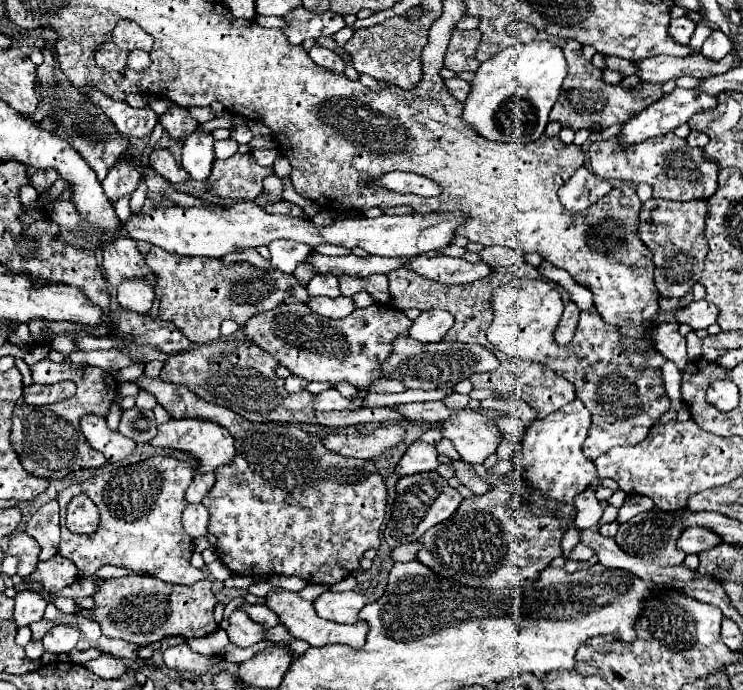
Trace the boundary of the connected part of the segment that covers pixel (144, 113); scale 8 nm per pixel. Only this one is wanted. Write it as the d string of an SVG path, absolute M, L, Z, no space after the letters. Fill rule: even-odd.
M80 89L80 93L120 129L126 137L146 137L152 133L156 125L156 113L150 107L136 109L130 107L126 101L116 101L106 97L106 93L100 93L98 89Z

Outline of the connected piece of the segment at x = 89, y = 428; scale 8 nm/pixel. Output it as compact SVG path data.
M96 415L84 417L80 421L80 431L84 433L84 437L88 437L88 445L92 445L92 449L100 451L112 463L128 457L136 445L132 439L126 439L124 435L112 431L106 425L104 417L96 417Z

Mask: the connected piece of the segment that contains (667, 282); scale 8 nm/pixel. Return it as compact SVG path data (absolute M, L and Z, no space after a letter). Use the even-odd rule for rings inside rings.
M648 199L640 211L640 239L654 253L654 281L662 297L684 297L704 271L708 239L704 237L708 205L706 201L664 201Z

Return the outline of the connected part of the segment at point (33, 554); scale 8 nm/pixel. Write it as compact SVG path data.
M20 531L20 533L14 533L10 537L8 555L20 557L20 563L18 563L18 575L20 577L26 577L36 569L38 553L40 553L40 545L28 533Z

